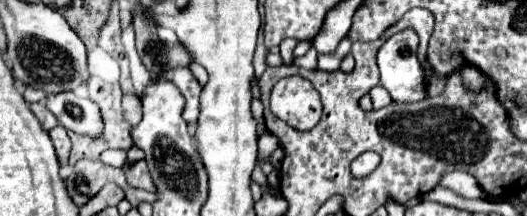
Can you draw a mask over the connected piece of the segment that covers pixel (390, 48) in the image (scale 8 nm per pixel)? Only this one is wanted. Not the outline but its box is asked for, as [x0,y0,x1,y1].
[377,29,427,103]

